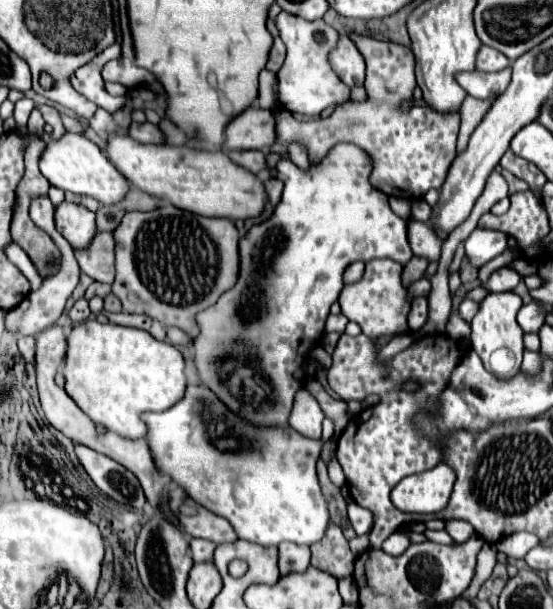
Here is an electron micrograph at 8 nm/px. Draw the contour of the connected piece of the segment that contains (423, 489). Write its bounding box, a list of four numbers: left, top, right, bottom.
[391,464,455,514]

